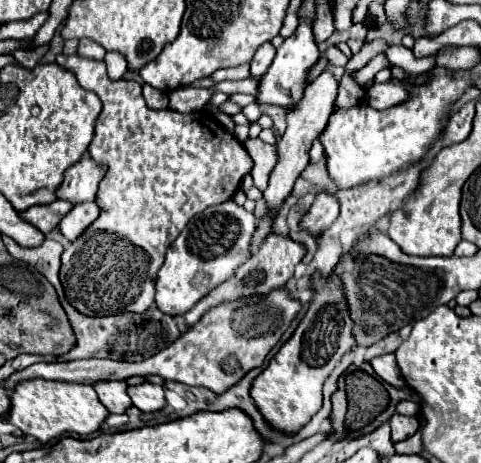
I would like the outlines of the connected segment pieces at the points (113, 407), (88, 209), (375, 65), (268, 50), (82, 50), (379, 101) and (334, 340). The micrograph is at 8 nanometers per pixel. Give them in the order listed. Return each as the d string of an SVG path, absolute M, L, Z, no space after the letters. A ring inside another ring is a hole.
M100 381L94 385L100 403L108 409L108 413L124 413L132 403L126 393L124 381Z
M84 203L84 205L74 205L72 211L64 215L60 221L58 229L60 233L72 243L82 235L82 231L98 217L98 205L96 203Z
M380 55L380 57L376 57L374 61L370 61L366 67L354 71L352 77L354 77L354 81L356 81L360 87L364 87L364 85L370 83L370 81L374 79L374 75L376 75L380 69L384 69L384 67L390 67L390 63Z
M264 43L258 51L256 51L256 57L252 59L252 65L250 65L250 73L254 77L260 77L260 73L264 73L268 69L268 65L272 63L272 57L274 57L276 49L272 43Z
M80 39L80 45L78 45L78 53L80 57L86 57L86 59L94 59L94 61L104 61L104 55L106 55L106 49L100 47L96 41L92 39Z
M396 79L388 81L388 83L382 83L382 85L374 83L366 89L366 103L374 109L380 109L380 111L402 103L406 97L408 97L406 89Z
M316 271L312 275L312 299L304 317L292 337L270 359L268 367L254 379L250 389L258 409L272 423L272 427L294 433L318 413L322 407L322 383L356 343L352 335L354 325L356 323L350 317L340 275L336 271L332 275L322 275Z

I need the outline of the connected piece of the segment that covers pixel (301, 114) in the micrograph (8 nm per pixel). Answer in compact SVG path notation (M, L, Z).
M324 71L324 73L320 73L320 77L316 77L312 83L306 85L302 99L298 103L294 103L292 109L286 111L286 125L288 127L286 127L284 137L276 145L280 161L278 161L278 165L274 167L274 171L270 175L268 189L264 191L264 199L266 199L270 211L268 211L268 217L260 219L260 229L256 231L256 241L252 241L252 251L256 251L260 247L260 243L262 243L262 239L270 233L270 217L280 209L284 199L290 195L296 177L306 169L308 151L310 151L314 139L324 131L324 127L328 123L328 117L330 117L330 113L334 109L336 97L338 97L338 81L336 81L336 77L330 71Z

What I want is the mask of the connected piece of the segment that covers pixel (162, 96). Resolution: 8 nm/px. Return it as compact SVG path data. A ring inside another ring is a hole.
M144 83L144 99L146 99L148 107L152 107L152 109L168 109L168 105L170 105L170 97L164 91L154 89L148 83Z

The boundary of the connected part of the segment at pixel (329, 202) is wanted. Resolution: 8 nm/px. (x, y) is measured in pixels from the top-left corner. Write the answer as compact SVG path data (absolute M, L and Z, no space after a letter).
M318 193L316 195L316 201L314 205L310 207L310 211L302 217L300 221L300 227L312 235L314 239L326 231L338 217L338 211L340 207L336 205L336 199L332 195L326 195L326 193Z

